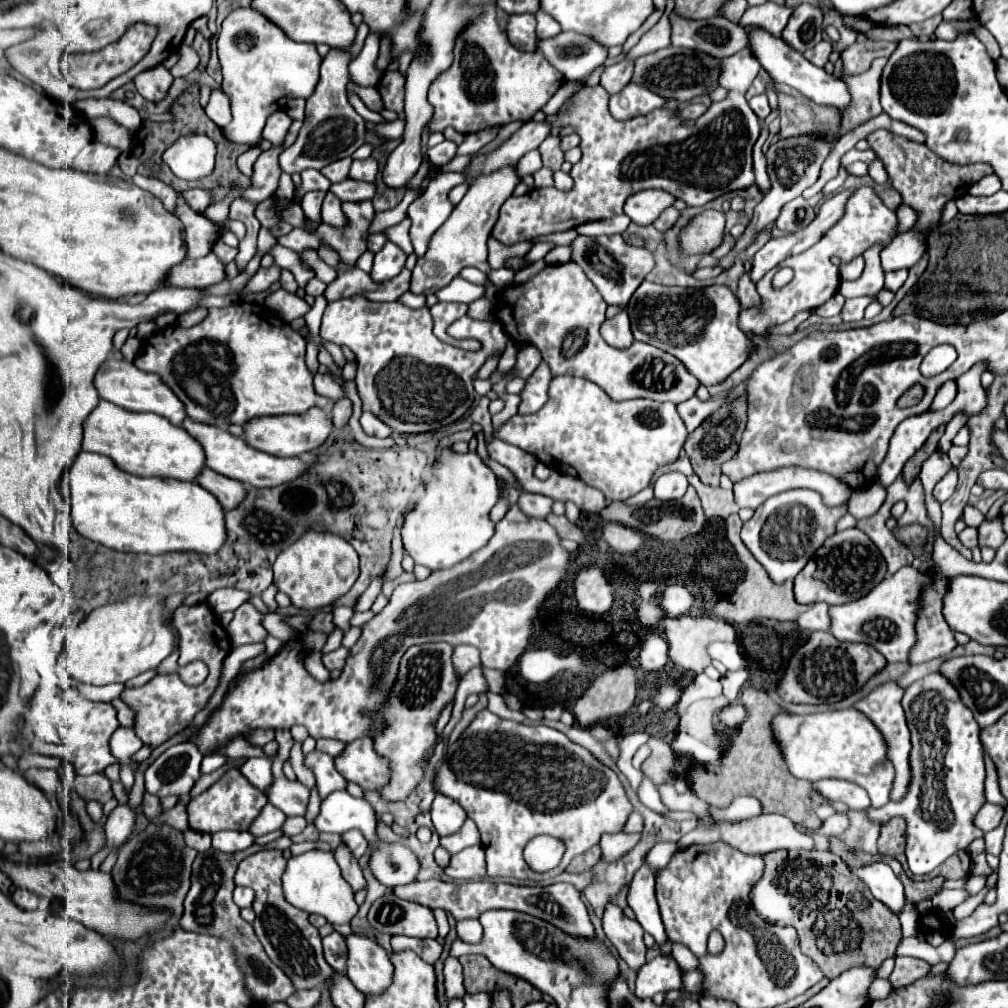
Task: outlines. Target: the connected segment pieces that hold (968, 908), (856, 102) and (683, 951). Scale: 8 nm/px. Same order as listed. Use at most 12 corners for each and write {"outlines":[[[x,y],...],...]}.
{"outlines":[[[985,892],[967,898],[953,914],[957,920],[967,918],[981,902]],[[887,58],[845,78],[851,110],[841,114],[841,134],[883,112],[879,102]],[[673,944],[671,954],[685,970],[699,966],[699,958],[683,944]]]}

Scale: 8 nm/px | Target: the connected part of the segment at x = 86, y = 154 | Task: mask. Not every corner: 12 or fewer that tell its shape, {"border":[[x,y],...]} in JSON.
{"border":[[93,142],[73,162],[91,174],[109,174],[119,154]]}

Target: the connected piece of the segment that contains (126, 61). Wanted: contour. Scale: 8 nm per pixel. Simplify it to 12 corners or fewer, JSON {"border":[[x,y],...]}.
{"border":[[131,26],[98,52],[68,54],[73,88],[101,88],[149,52],[157,26]]}

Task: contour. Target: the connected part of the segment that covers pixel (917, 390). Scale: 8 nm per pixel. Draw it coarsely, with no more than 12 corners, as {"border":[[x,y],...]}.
{"border":[[911,386],[899,398],[899,408],[907,402],[919,402],[923,398],[921,386]]}

